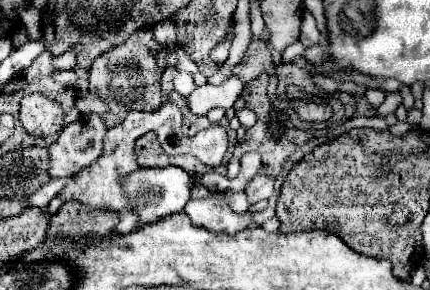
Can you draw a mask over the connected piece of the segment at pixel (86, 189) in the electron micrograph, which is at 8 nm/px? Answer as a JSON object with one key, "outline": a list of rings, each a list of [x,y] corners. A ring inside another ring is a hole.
{"outline":[[[170,101],[162,104],[160,109],[154,111],[154,113],[130,111],[120,125],[112,127],[106,133],[102,155],[90,167],[78,171],[76,179],[70,181],[60,191],[62,201],[78,201],[82,205],[90,205],[92,209],[110,209],[110,211],[116,211],[116,213],[120,213],[120,221],[114,225],[112,233],[116,233],[116,235],[130,233],[134,229],[134,215],[130,215],[130,211],[126,211],[126,195],[122,195],[122,187],[118,187],[118,179],[122,179],[122,175],[130,175],[130,171],[138,169],[136,155],[134,155],[134,141],[138,137],[142,137],[144,133],[148,133],[148,131],[162,133],[168,125],[176,125],[176,129],[182,133],[182,113]]]}

